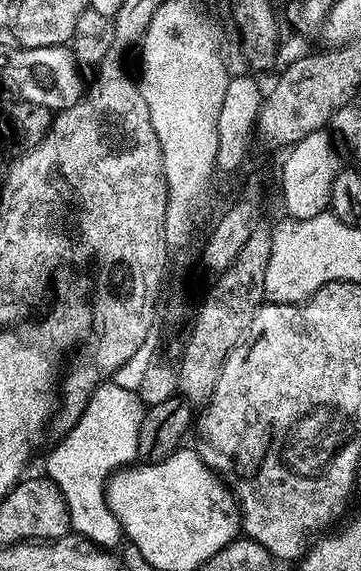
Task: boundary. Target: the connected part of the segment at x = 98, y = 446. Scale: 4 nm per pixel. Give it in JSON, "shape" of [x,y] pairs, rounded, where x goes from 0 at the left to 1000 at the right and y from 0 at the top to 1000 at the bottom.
{"shape":[[[283,667],[294,671],[269,674],[252,683],[249,694],[235,706],[230,708],[230,716],[219,727],[213,737],[205,741],[202,748],[191,750],[183,758],[183,765],[158,779],[155,786],[144,788],[130,807],[127,807],[127,832],[130,837],[147,841],[152,849],[169,856],[172,865],[180,870],[183,883],[188,884],[194,921],[202,926],[208,935],[224,937],[224,940],[258,947],[271,956],[288,961],[313,960],[310,954],[321,953],[330,946],[338,944],[335,923],[330,914],[321,912],[316,902],[307,897],[305,888],[294,881],[294,849],[305,834],[316,825],[330,823],[332,820],[363,813],[382,799],[382,783],[385,783],[385,758],[388,758],[388,743],[404,729],[404,706],[396,704],[388,695],[391,690],[380,685],[349,681],[346,678],[332,678],[332,674],[316,671],[313,667]]]}

